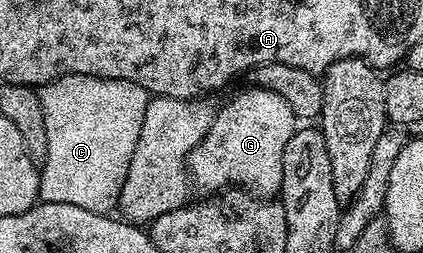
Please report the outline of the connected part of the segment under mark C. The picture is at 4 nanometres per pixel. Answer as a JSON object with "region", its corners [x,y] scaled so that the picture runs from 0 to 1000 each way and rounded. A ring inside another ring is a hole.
{"region":[[[151,300],[95,336],[92,375],[111,514],[111,609],[92,664],[95,802],[158,798],[194,830],[265,842],[279,818],[357,368],[298,316]]]}

